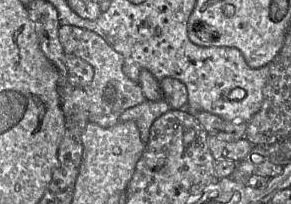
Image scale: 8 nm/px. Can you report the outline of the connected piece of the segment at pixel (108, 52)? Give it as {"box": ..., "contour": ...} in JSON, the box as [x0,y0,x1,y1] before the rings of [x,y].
{"box":[57,25,146,128],"contour":[[[61,25],[58,32],[65,53],[86,61],[94,69],[92,81],[83,88],[75,88],[59,76],[57,91],[65,118],[78,112],[86,112],[88,122],[110,128],[119,122],[119,117],[123,111],[146,100],[141,86],[124,74],[123,56],[115,51],[101,36],[73,25]]]}

